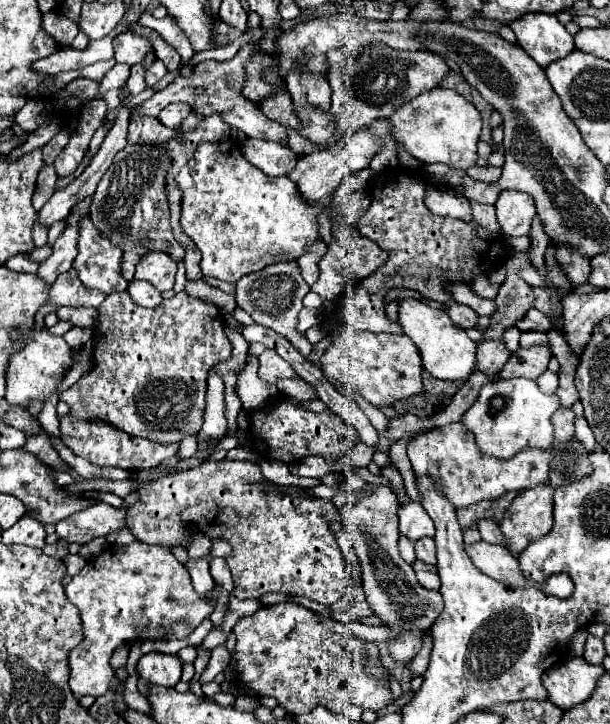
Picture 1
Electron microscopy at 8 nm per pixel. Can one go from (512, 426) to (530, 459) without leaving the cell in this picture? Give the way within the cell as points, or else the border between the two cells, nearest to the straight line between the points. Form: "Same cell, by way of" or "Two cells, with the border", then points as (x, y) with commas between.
Two cells, with the border (484, 456), (493, 456), (498, 460), (506, 461), (511, 460), (518, 452), (525, 449), (550, 449), (555, 438), (551, 421), (552, 416)

